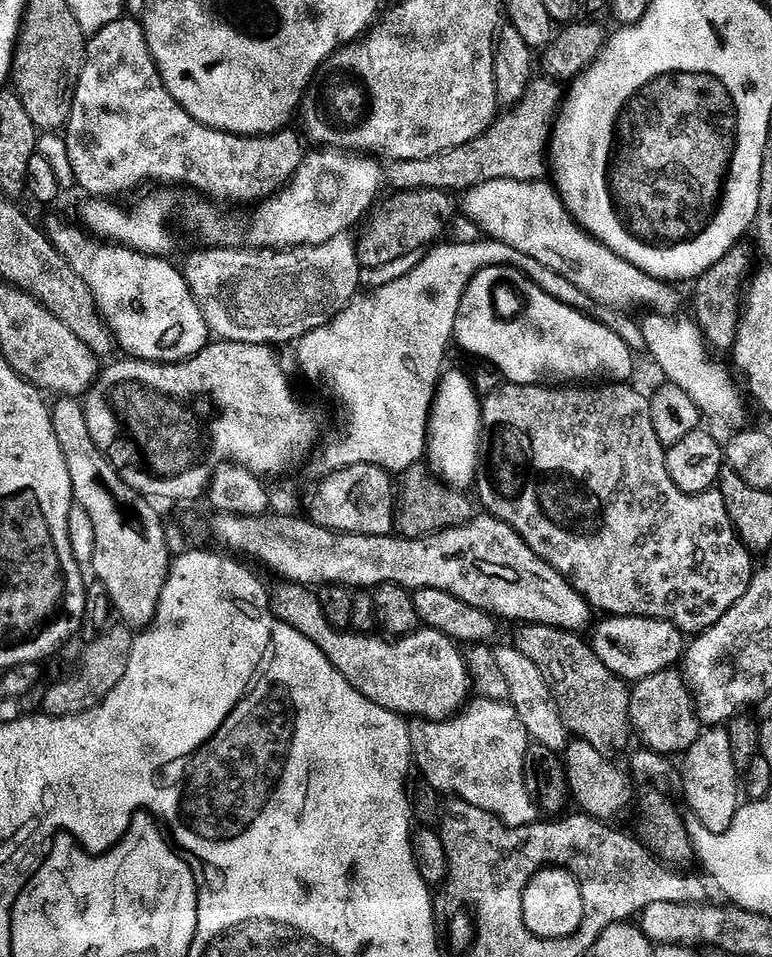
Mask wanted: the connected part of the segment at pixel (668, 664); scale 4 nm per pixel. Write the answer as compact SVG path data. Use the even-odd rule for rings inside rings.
M631 616L609 617L604 620L592 637L593 648L603 665L625 682L644 680L654 673L667 671L675 667L685 655L685 633L670 622Z

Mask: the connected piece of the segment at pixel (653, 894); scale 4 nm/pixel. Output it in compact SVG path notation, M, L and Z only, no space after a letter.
M577 814L568 816L558 824L558 850L556 860L559 867L567 869L581 888L582 910L584 917L577 932L592 932L602 934L610 926L631 921L633 917L644 911L646 906L654 906L654 902L670 902L671 904L703 904L711 905L721 899L722 893L718 882L707 874L688 876L683 880L683 875L661 864L635 835L626 836L622 832L615 832L607 823L593 819L589 815Z

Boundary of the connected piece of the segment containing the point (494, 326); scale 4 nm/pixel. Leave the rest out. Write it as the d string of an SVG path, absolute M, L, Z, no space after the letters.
M498 266L491 271L490 276L492 278L483 290L480 283L476 282L464 292L456 319L454 340L466 351L489 360L504 375L503 379L507 383L560 386L565 382L592 382L595 376L604 376L600 378L612 382L628 382L633 379L634 353L628 349L626 342L622 342L622 338L618 338L618 334L550 298L550 294L538 290L534 282L513 268Z

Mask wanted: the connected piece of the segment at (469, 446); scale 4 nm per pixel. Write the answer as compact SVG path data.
M460 372L443 373L437 387L436 395L432 401L432 409L428 417L428 442L426 445L427 463L432 463L431 471L448 488L452 490L466 490L476 480L476 467L480 464L480 432L485 431L484 417L482 415L481 397L476 397L476 388Z

